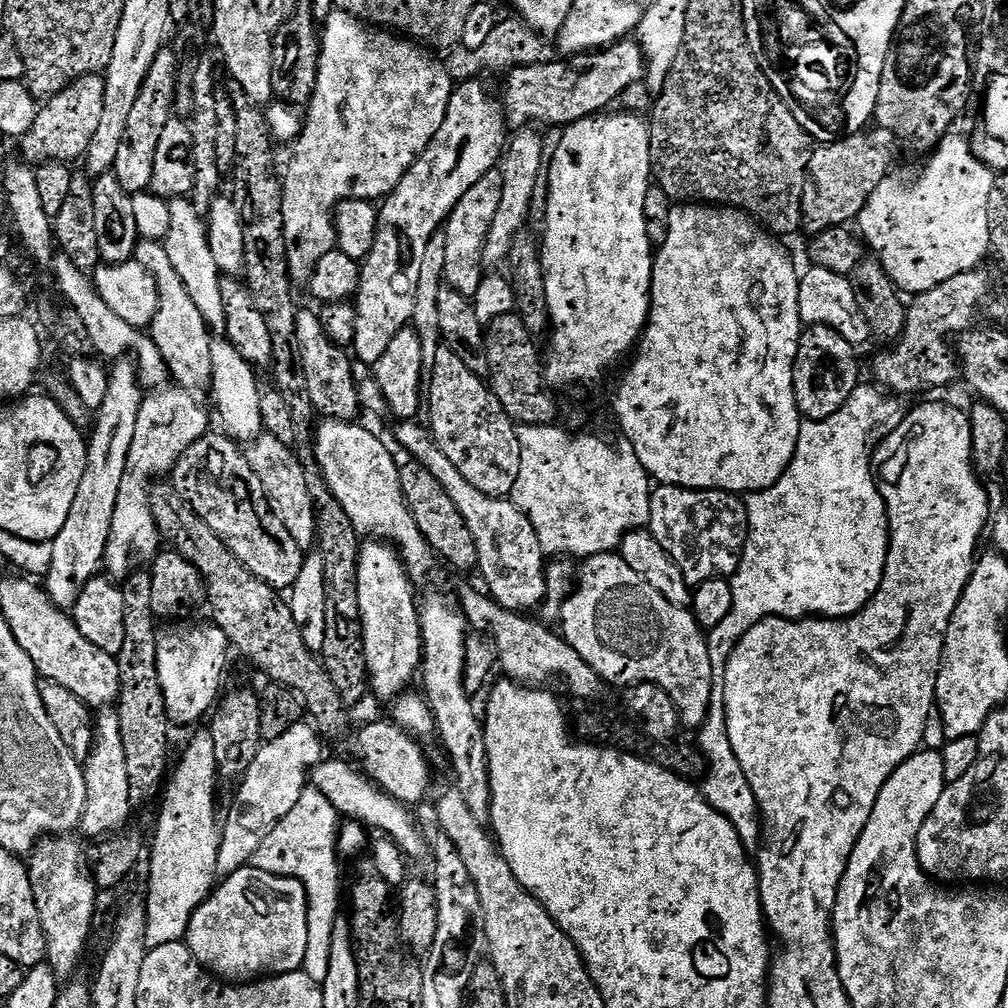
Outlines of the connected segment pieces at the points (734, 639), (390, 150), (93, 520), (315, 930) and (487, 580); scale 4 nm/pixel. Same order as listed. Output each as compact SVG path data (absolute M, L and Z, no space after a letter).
M867 382L861 383L854 390L854 394L838 410L838 414L830 414L830 418L825 420L804 420L800 426L798 434L798 446L794 450L794 458L790 466L778 478L778 482L773 488L767 488L761 492L751 493L747 497L748 506L748 537L744 543L744 553L740 559L738 570L730 577L732 593L734 594L734 606L718 626L714 626L707 633L708 653L710 654L710 666L712 667L712 683L720 686L724 683L726 674L726 662L734 650L737 642L751 630L759 620L766 620L769 616L783 616L786 620L803 620L805 618L843 618L853 616L855 612L860 612L874 598L876 591L882 586L882 578L886 570L888 561L888 511L884 501L884 493L881 485L876 485L876 480L872 477L872 451L887 438L891 432L900 432L906 407L904 408L903 399L881 390L879 387L871 388Z
M333 10L322 22L322 35L320 36L320 65L318 66L318 82L312 95L311 104L306 108L306 119L303 121L300 134L294 141L296 149L292 152L292 161L288 164L288 173L283 173L284 197L282 198L282 218L284 219L284 233L286 234L286 258L288 259L288 272L292 276L293 285L307 285L308 280L314 274L314 266L319 259L330 254L337 247L336 222L334 213L343 200L379 201L398 186L398 182L406 174L408 167L416 161L426 150L426 146L438 134L438 126L446 118L446 106L452 97L454 87L453 80L444 69L443 63L432 56L431 51L425 50L419 43L408 38L401 38L388 30L381 30L376 26L369 26L357 16L351 16L339 10Z
M128 358L115 361L108 374L106 402L95 409L94 427L86 440L88 461L78 494L74 494L74 506L70 506L66 526L62 526L62 530L50 541L54 558L50 558L46 591L48 597L65 610L75 605L80 591L101 571L110 526L114 522L114 502L118 502L118 490L122 487L130 458L130 442L134 442L134 425L138 423L138 410L144 398L145 393L136 377L135 363Z
M309 786L305 788L302 798L298 798L298 806L294 806L294 810L290 810L290 814L286 814L286 818L262 840L249 860L253 868L289 876L305 887L308 895L309 942L302 971L321 986L326 982L326 970L330 970L330 942L340 914L340 904L342 908L340 866L336 862L337 831L336 808L315 786Z
M416 420L397 423L396 440L412 455L409 457L415 463L430 470L430 474L442 482L442 490L450 494L454 506L458 506L462 518L466 518L466 526L470 526L470 534L474 534L474 546L478 546L478 572L484 575L483 587L487 595L509 612L524 614L529 611L527 608L539 609L546 594L546 555L539 545L534 526L511 499L487 496L482 494L482 490L470 486L470 482L462 478L458 466L454 466L454 462L442 454L431 431L421 424Z

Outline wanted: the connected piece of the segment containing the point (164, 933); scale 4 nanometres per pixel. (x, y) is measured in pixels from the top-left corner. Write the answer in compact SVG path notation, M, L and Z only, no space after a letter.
M204 730L204 732L198 733L197 736L189 742L188 749L186 749L185 752L182 753L180 756L180 765L177 766L176 773L174 773L173 776L171 773L170 779L167 781L166 791L163 793L162 796L162 801L164 800L164 805L162 805L160 808L160 821L158 821L156 824L156 837L154 837L153 840L150 840L150 856L152 852L152 873L150 873L148 876L148 900L146 899L146 907L148 909L148 925L146 926L146 938L144 939L145 949L157 948L158 946L166 946L167 944L181 943L181 941L185 939L185 929L188 927L188 924L191 921L193 914L196 912L196 908L199 907L199 905L205 901L209 893L213 891L214 881L212 882L212 879L215 878L216 880L218 876L218 873L216 871L216 859L218 858L218 850L220 849L220 833L222 831L221 825L218 823L218 816L216 820L216 784L218 785L218 777L216 774L216 759L214 758L214 738L212 737L211 731Z

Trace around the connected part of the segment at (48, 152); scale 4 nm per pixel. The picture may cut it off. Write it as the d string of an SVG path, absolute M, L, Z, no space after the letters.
M92 73L76 79L66 90L45 101L38 109L31 130L21 137L21 159L33 166L46 162L67 164L87 155L90 141L98 130L105 105L105 82L101 75Z

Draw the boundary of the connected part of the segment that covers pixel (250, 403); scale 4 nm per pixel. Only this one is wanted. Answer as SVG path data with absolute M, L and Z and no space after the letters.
M226 338L213 339L210 346L210 366L212 382L210 393L216 403L216 412L220 415L220 424L225 433L237 442L251 442L264 432L262 426L262 410L258 410L262 384L256 381L257 369L234 350L234 346Z

